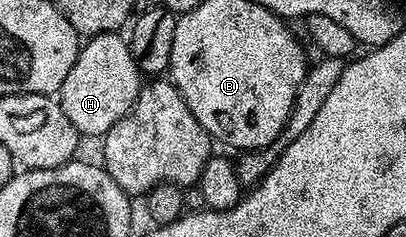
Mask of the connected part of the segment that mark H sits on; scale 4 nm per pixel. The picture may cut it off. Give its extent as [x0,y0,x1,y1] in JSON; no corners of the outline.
[59,32,143,138]

